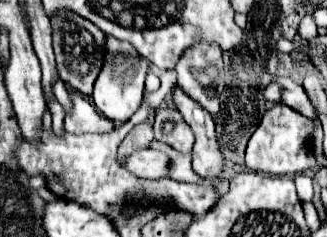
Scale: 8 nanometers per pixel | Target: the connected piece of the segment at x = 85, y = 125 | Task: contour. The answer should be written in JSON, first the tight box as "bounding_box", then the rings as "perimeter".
{"bounding_box":[65,90,115,134],"perimeter":[[[71,90],[71,112],[67,112],[67,116],[65,116],[65,130],[67,132],[103,134],[103,132],[111,132],[113,128],[115,128],[115,124],[111,120],[107,120],[105,116],[101,116],[95,110],[91,100],[87,100],[79,92]]]}

